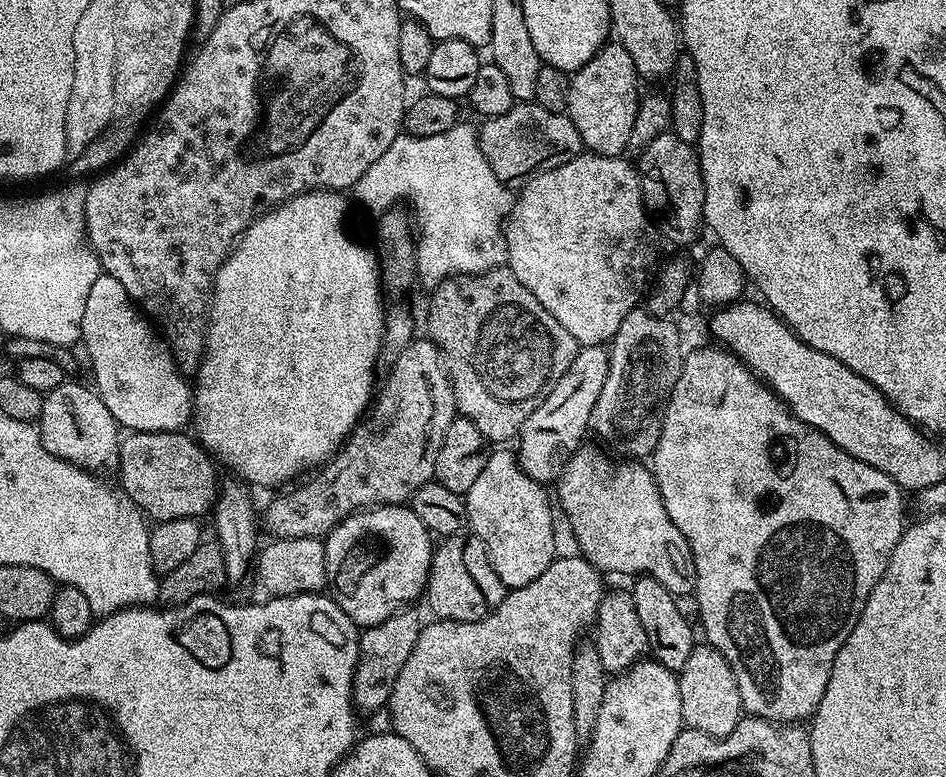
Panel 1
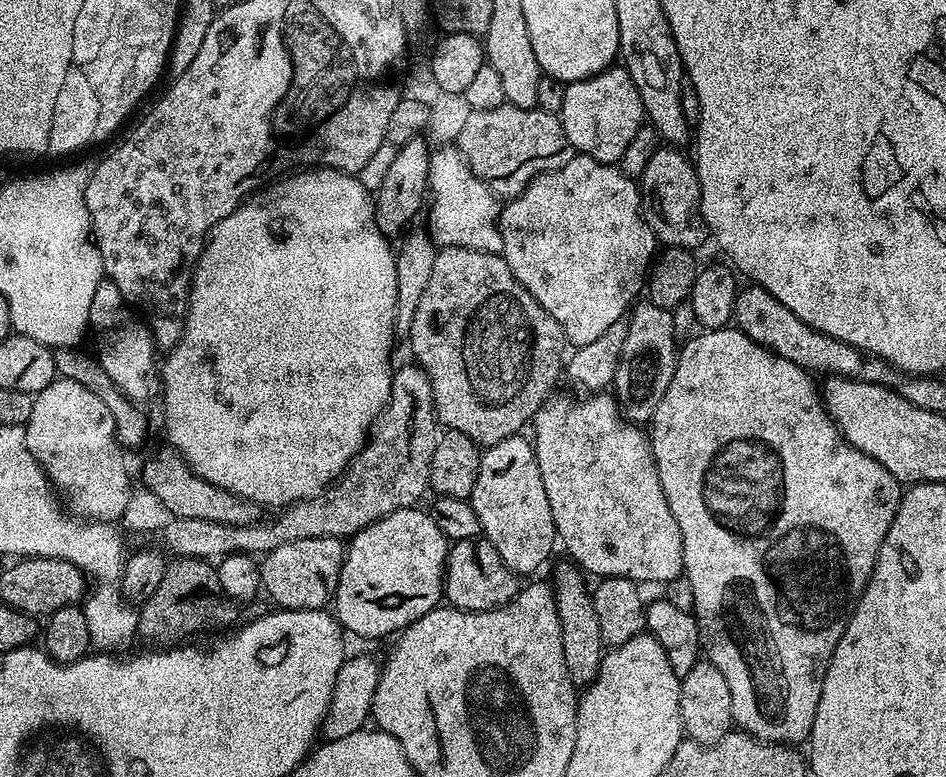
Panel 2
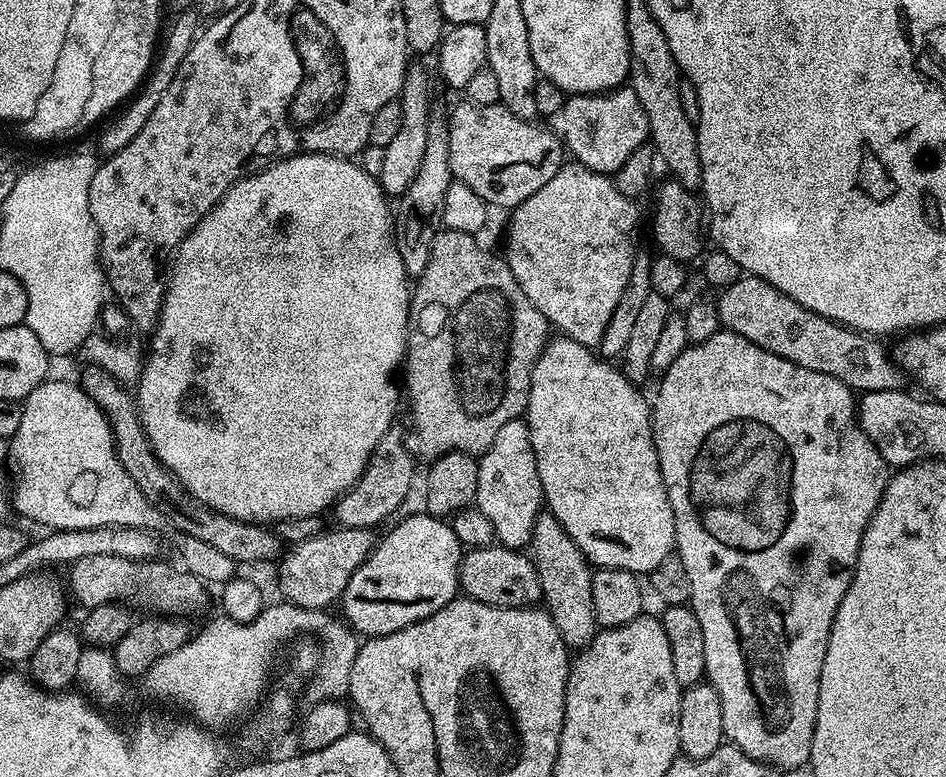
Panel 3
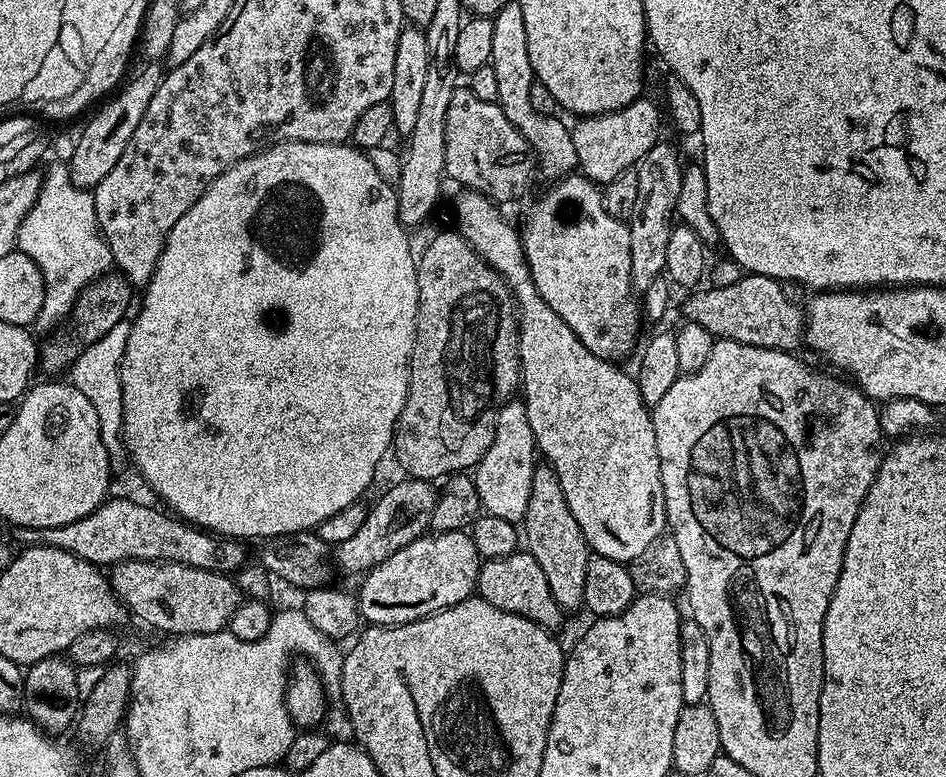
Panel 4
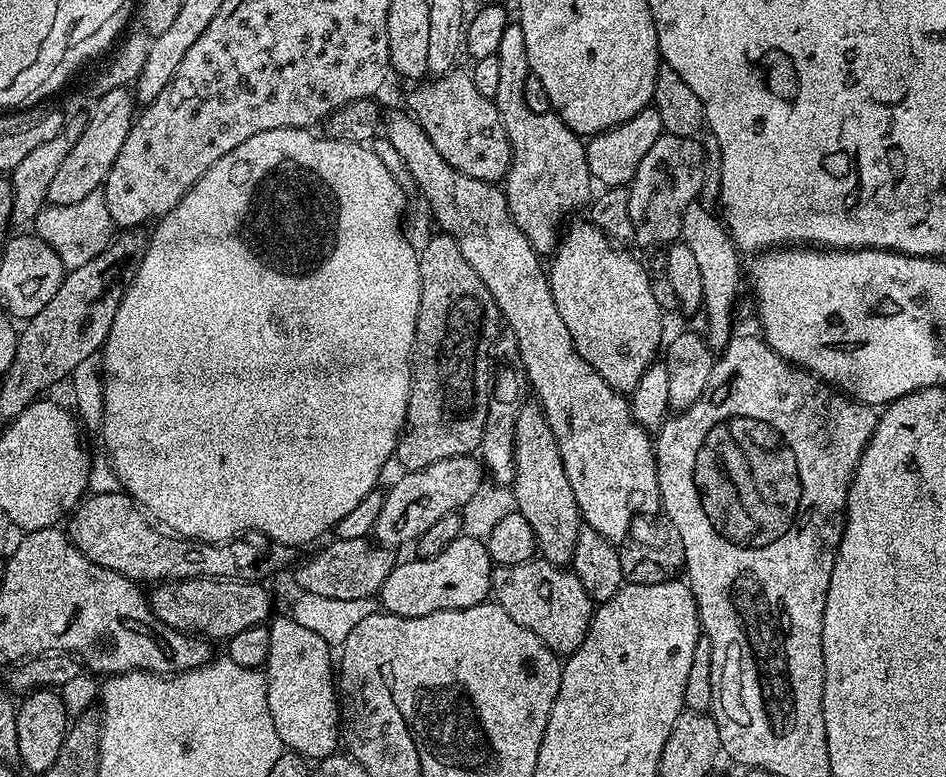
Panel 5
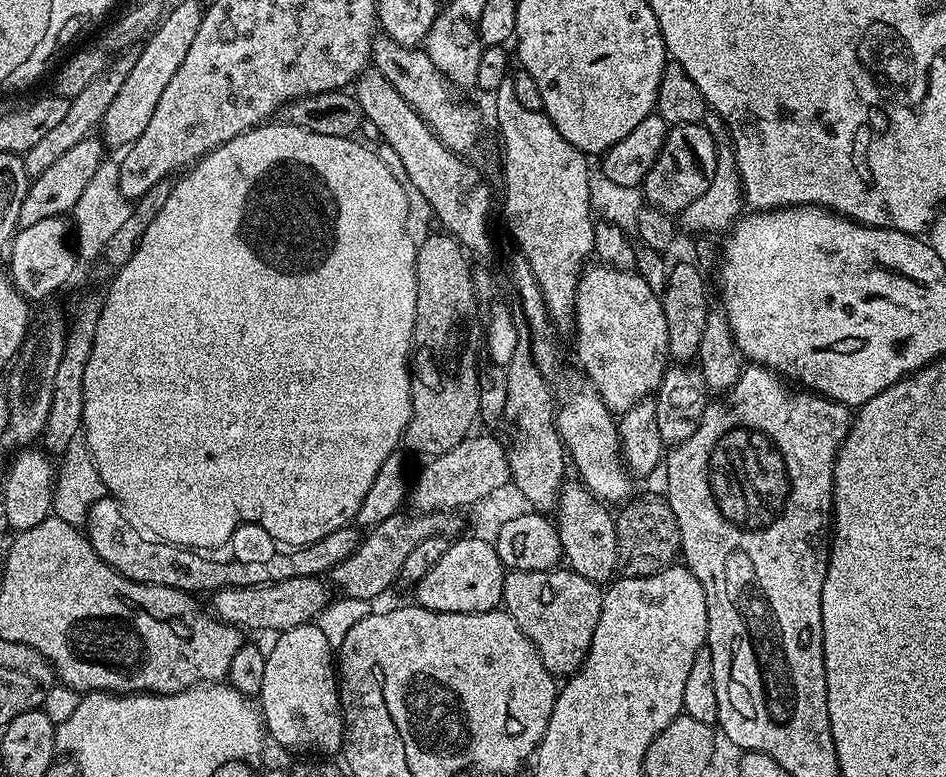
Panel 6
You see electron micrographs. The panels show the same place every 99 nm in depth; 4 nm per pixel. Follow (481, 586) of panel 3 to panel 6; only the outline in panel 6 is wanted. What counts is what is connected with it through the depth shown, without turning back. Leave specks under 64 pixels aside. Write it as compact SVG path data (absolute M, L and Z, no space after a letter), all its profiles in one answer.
M567 566L504 573L503 611L518 622L522 634L526 634L538 650L546 670L557 678L573 676L584 665L594 630L598 630L603 601L601 585L590 582L590 578L582 578L582 574Z

